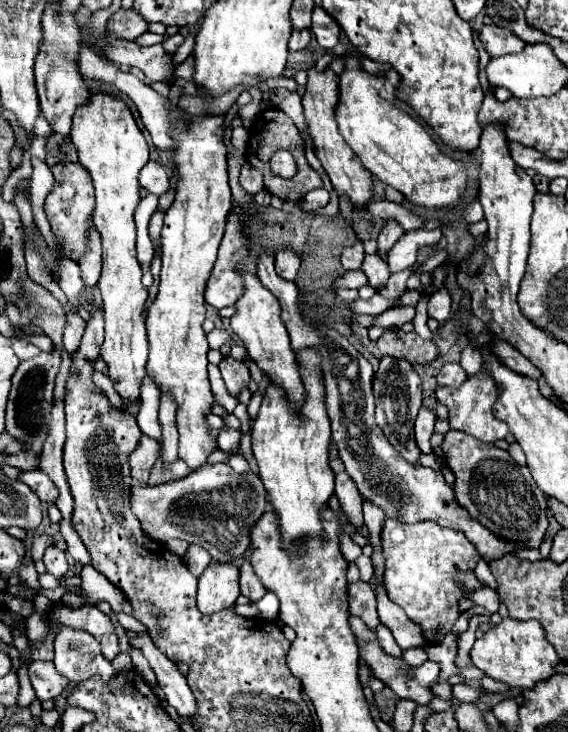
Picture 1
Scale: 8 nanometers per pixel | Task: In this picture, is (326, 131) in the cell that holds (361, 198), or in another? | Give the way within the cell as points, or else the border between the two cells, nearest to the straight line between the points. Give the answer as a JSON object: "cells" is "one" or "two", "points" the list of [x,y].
{"cells":"one","points":[[355,179]]}

